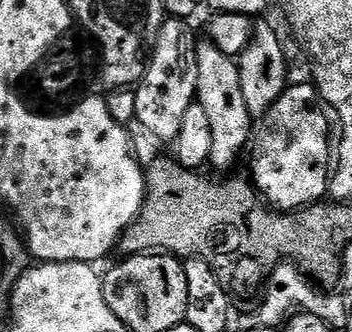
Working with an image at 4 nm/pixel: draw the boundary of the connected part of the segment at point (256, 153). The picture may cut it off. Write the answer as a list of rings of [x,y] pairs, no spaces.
[[[305,82],[290,84],[286,86],[283,96],[279,98],[275,105],[265,114],[263,121],[260,123],[259,129],[255,134],[255,141],[251,146],[251,154],[253,150],[253,174],[251,173],[251,181],[257,188],[257,193],[269,203],[274,210],[288,212],[290,210],[301,210],[304,206],[311,206],[314,202],[320,202],[328,195],[329,180],[331,177],[331,146],[329,150],[329,122],[325,119],[326,111],[324,109],[317,110],[319,107],[319,95],[317,93],[316,85]]]

